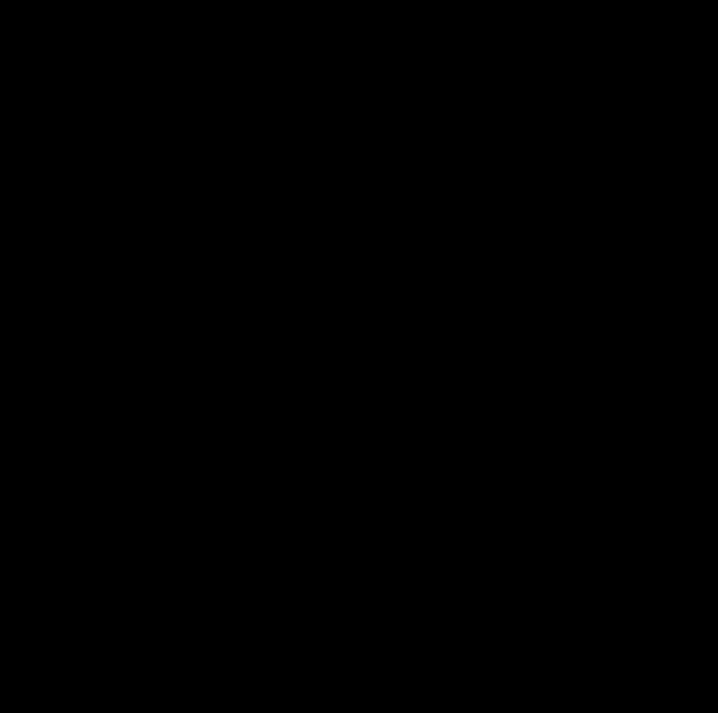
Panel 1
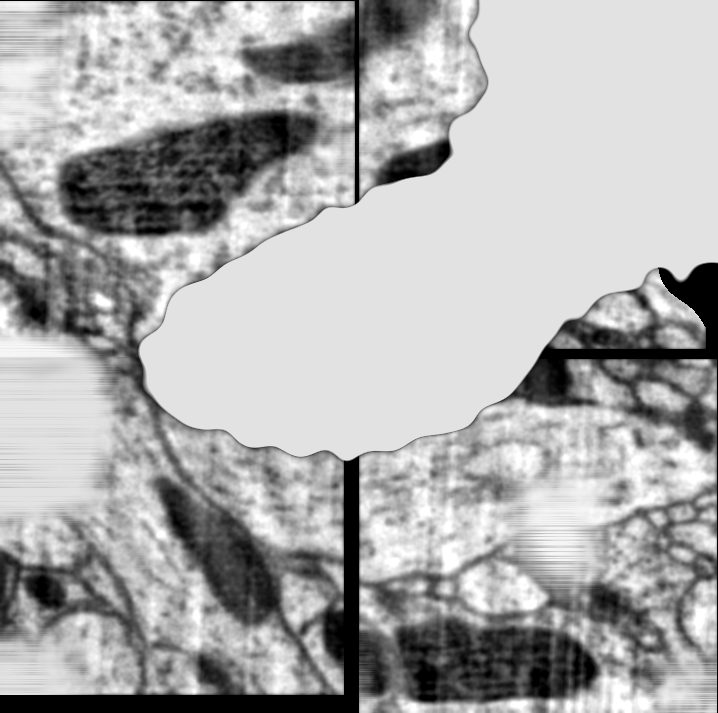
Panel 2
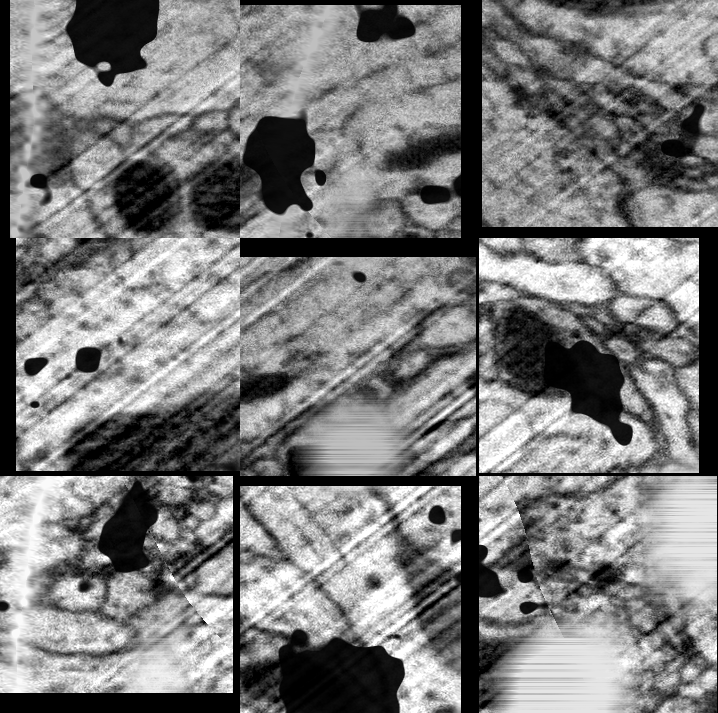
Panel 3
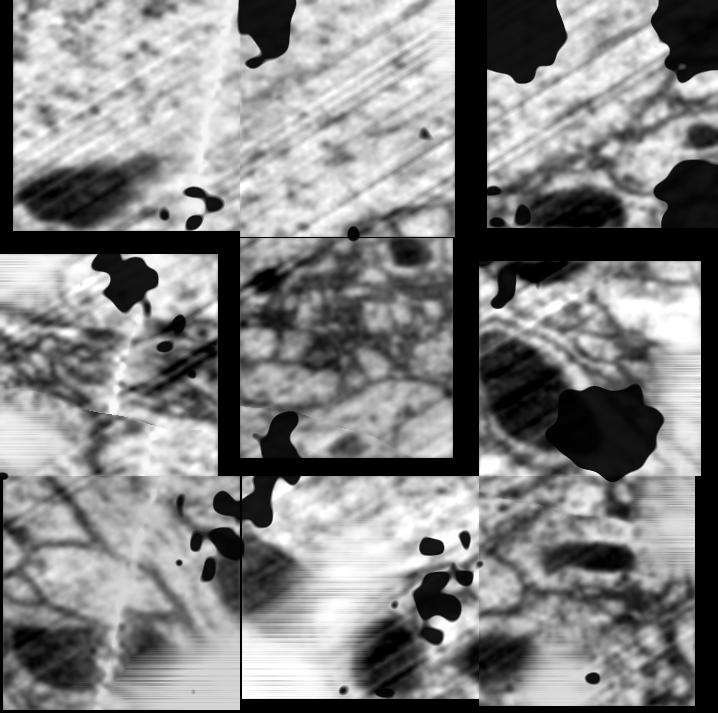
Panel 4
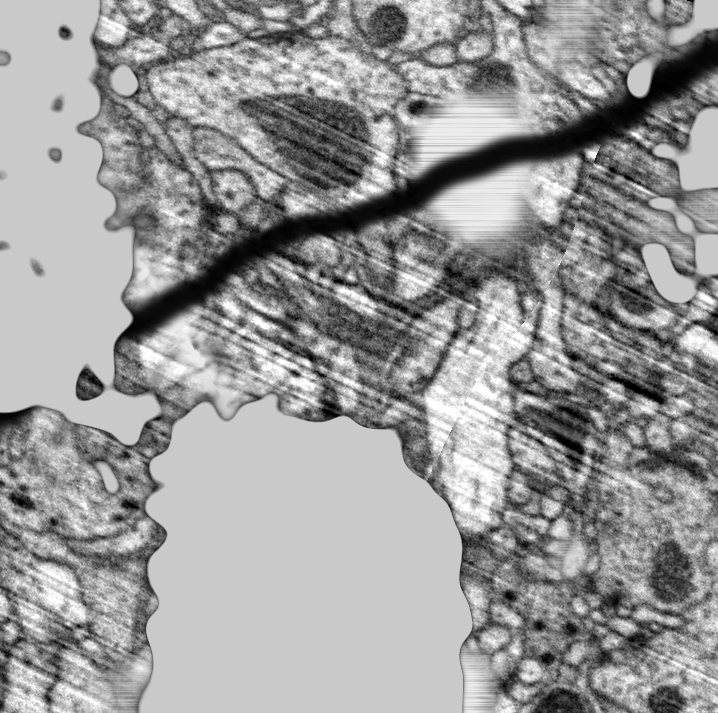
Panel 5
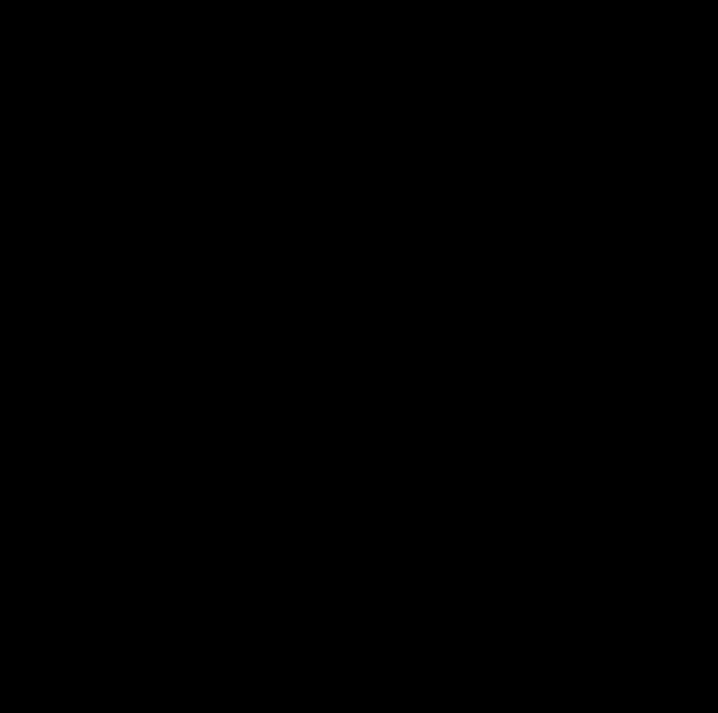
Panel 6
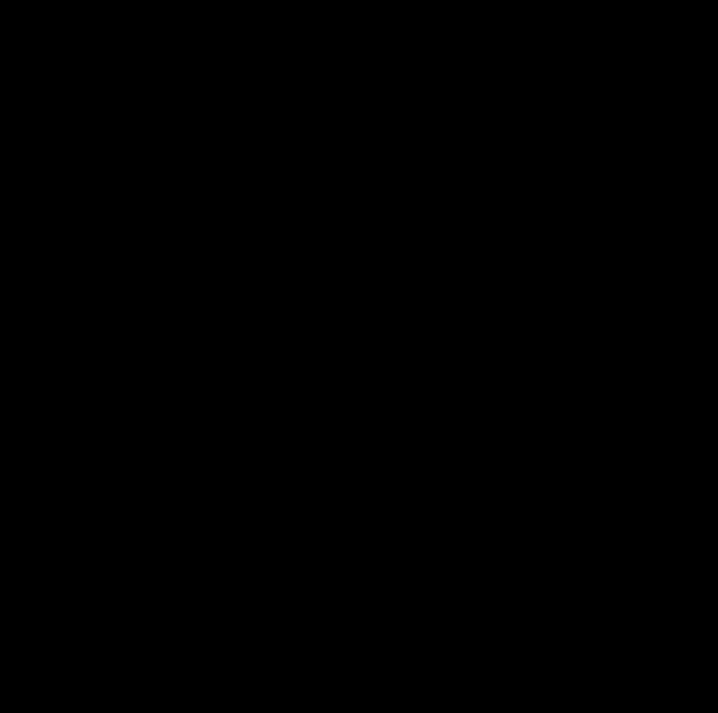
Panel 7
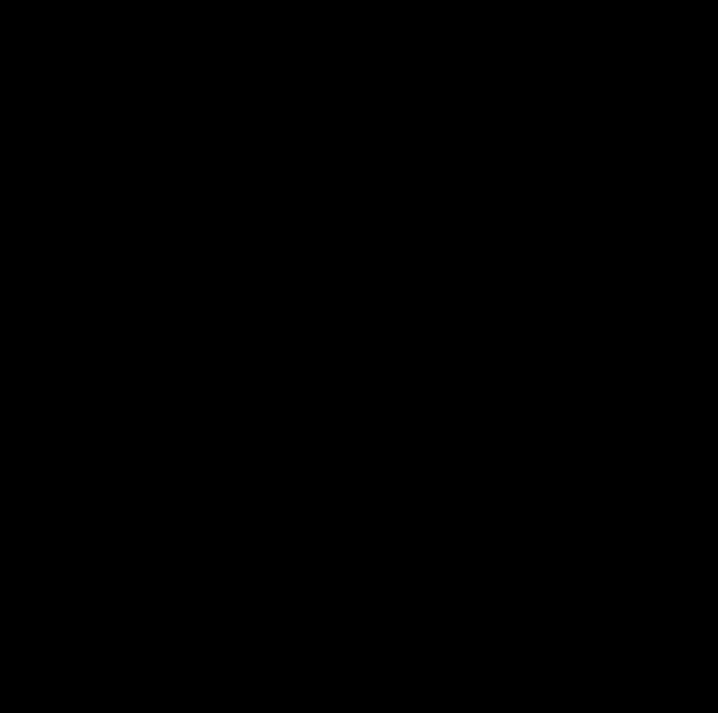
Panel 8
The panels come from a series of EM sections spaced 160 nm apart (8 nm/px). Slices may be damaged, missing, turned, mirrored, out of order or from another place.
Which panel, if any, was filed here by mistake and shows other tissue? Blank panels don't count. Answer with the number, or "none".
5

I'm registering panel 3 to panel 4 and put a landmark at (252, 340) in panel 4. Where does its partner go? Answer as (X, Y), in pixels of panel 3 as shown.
(60, 595)

